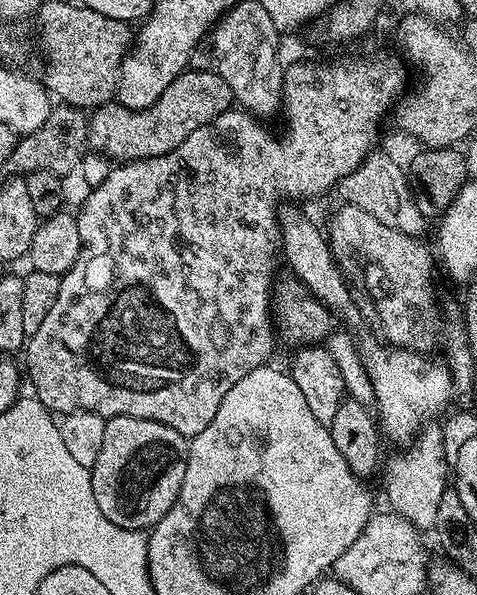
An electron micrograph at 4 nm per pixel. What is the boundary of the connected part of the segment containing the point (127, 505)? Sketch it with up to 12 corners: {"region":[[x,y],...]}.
{"region":[[116,415],[90,468],[94,501],[127,531],[174,505],[189,440]]}

